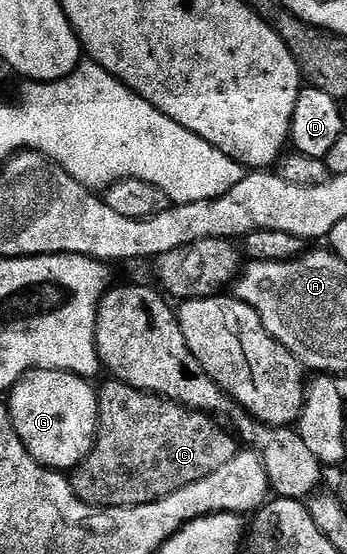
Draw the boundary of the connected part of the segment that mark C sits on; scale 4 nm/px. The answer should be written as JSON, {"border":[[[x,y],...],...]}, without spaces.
{"border":[[[109,382],[97,388],[98,436],[94,439],[94,448],[68,475],[80,501],[93,507],[148,505],[168,497],[168,493],[176,493],[176,489],[184,489],[184,485],[192,485],[192,481],[200,481],[200,477],[208,477],[208,473],[214,473],[238,454],[240,447],[235,436],[217,418],[203,411],[191,411],[163,395],[149,395],[147,391],[137,391],[127,383]]]}

